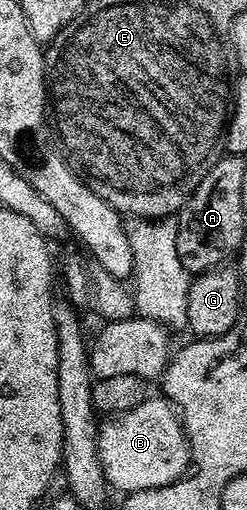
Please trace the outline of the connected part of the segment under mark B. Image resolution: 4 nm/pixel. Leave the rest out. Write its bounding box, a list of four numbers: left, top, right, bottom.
[98,397,188,493]

